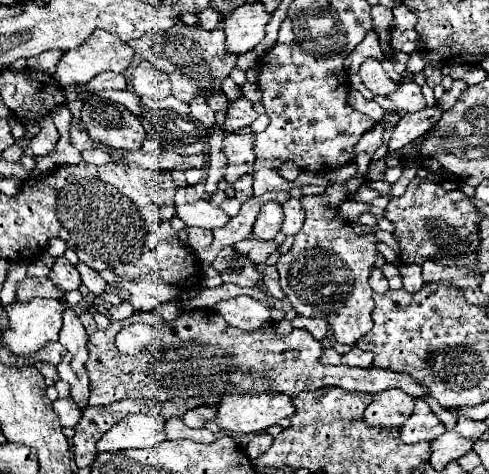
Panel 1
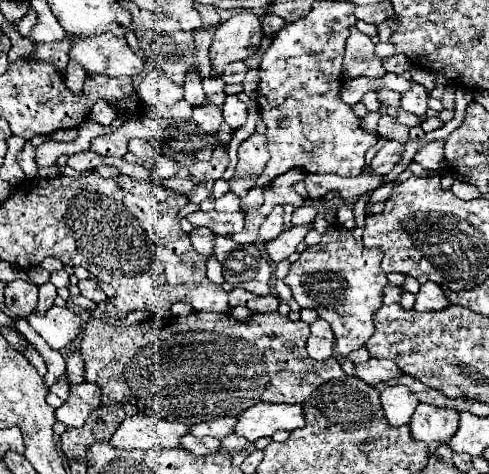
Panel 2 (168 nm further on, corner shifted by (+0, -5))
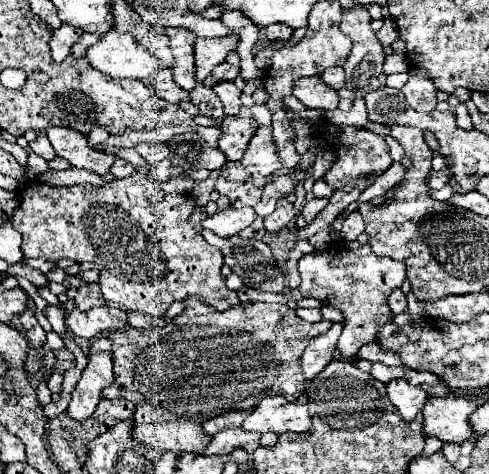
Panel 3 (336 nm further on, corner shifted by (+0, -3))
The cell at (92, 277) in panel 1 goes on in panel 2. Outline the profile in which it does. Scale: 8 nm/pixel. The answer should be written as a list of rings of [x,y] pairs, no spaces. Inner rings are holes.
[[[80,280],[78,282],[78,288],[80,288],[80,294],[82,296],[86,296],[86,298],[90,298],[90,300],[94,300],[96,304],[98,302],[104,302],[108,296],[104,294],[104,290],[98,286],[98,282],[96,280]]]

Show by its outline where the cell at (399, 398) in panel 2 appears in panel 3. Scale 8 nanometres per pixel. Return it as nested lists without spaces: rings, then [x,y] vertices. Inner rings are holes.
[[[392,380],[386,388],[390,402],[404,420],[412,420],[428,400],[428,394],[420,386],[412,386],[406,380]]]

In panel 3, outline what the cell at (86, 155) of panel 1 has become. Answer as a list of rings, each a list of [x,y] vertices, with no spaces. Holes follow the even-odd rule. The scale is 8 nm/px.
[[[116,158],[116,162],[112,164],[110,172],[112,172],[116,178],[128,178],[130,174],[136,172],[136,168],[134,168],[130,162],[126,162],[126,160],[122,160],[122,158]]]

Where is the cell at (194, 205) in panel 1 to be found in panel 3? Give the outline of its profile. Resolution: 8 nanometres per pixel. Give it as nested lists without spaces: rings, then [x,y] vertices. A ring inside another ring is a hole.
[[[228,208],[214,216],[208,216],[202,222],[202,228],[214,232],[216,236],[234,236],[240,230],[248,228],[256,220],[254,208]]]

